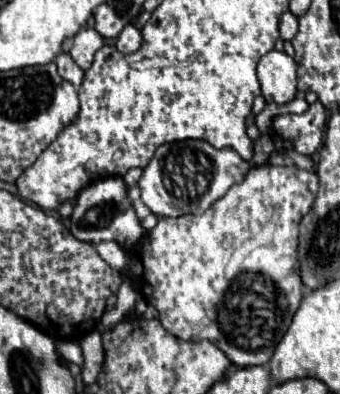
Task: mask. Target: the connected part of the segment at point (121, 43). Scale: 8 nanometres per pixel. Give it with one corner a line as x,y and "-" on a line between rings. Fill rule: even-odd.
129,23
123,31
121,31
121,35
117,37
117,49
121,51
121,53
135,53
139,47
141,47
141,31
133,25
133,23

